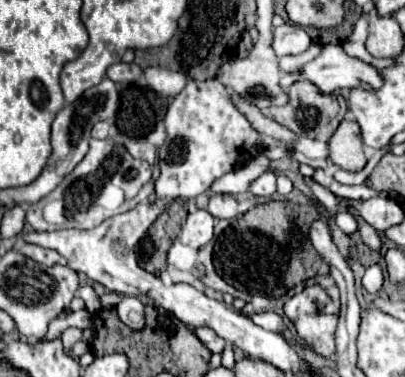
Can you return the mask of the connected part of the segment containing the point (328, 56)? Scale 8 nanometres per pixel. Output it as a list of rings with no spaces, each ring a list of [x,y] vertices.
[[[325,45],[321,55],[305,63],[299,69],[301,79],[311,81],[323,93],[333,93],[335,89],[377,89],[383,79],[379,71],[355,57],[349,57],[341,45]]]

